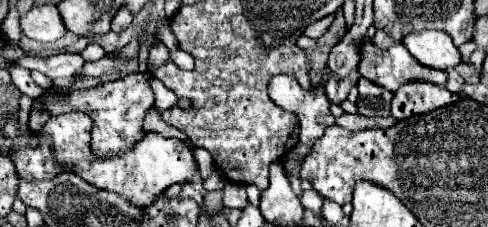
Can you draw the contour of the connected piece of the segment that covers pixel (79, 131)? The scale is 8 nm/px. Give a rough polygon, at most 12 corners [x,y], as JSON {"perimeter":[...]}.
{"perimeter":[[50,117],[60,163],[136,207],[198,171],[178,139],[146,133],[132,151],[92,159],[92,119]]}

